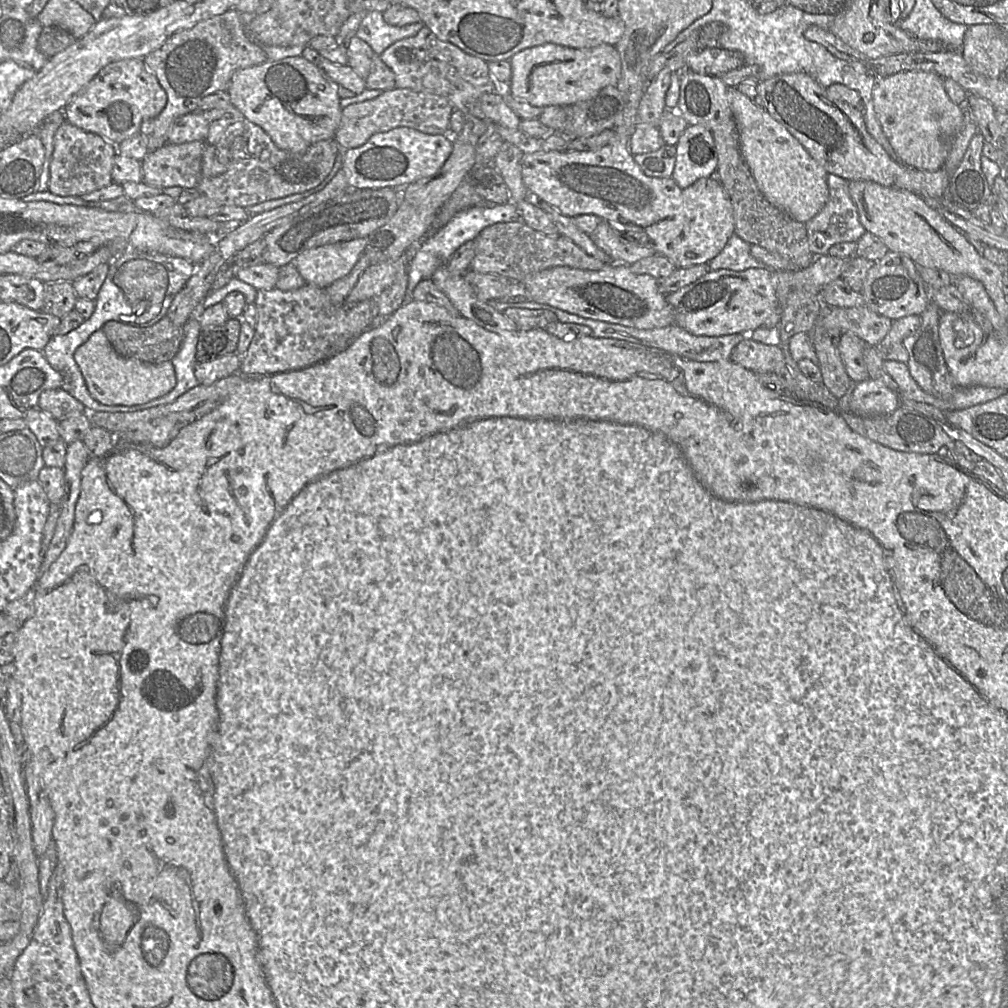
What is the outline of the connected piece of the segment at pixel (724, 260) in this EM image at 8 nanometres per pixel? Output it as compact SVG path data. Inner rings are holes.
M733 234L723 250L709 263L711 270L729 269L743 271L749 268L765 268L750 253L751 245Z

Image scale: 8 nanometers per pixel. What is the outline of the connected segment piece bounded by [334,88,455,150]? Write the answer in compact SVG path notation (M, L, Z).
M393 88L383 91L373 99L343 108L334 140L340 149L348 150L362 146L373 134L397 127L413 128L431 135L448 134L450 116L454 110L450 101L443 96L409 88Z

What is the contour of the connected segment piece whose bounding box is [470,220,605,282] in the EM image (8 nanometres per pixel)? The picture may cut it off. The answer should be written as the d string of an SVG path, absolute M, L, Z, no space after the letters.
M521 220L488 226L474 241L475 257L470 269L507 277L514 282L521 282L529 274L558 266L593 271L601 270L605 266L604 262L588 255L568 238L545 235L530 228Z

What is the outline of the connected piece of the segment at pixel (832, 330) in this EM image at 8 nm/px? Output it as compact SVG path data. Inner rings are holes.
M865 305L840 308L823 306L820 323L833 338L851 332L871 346L877 346L889 332L892 320Z

